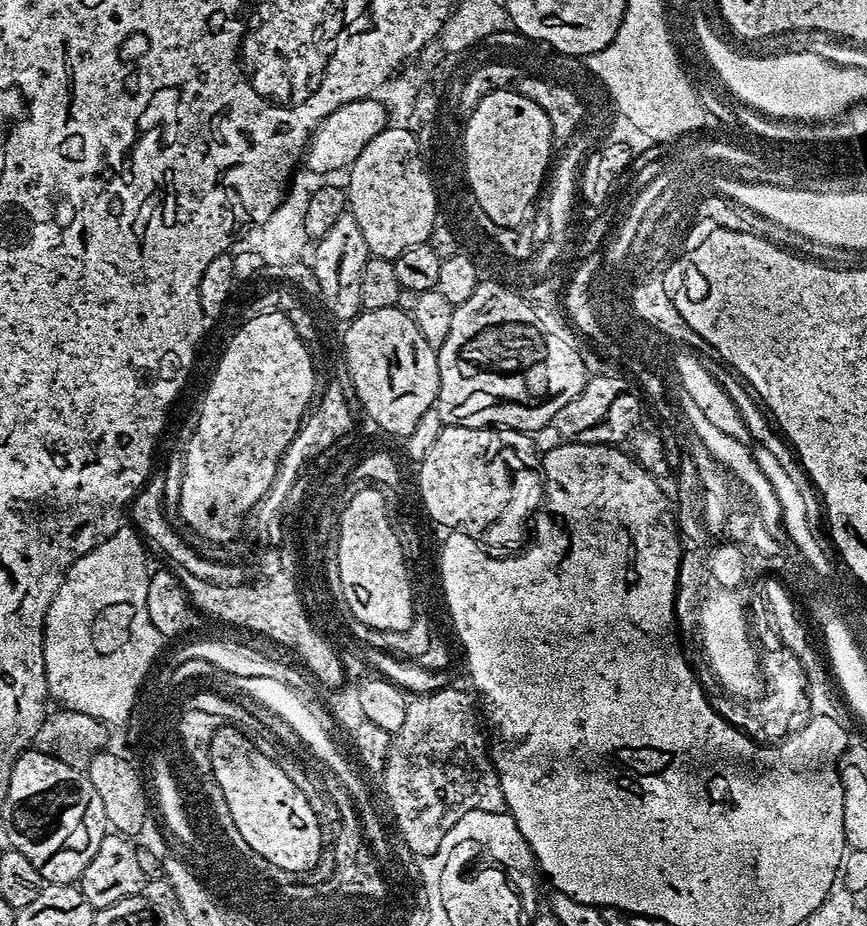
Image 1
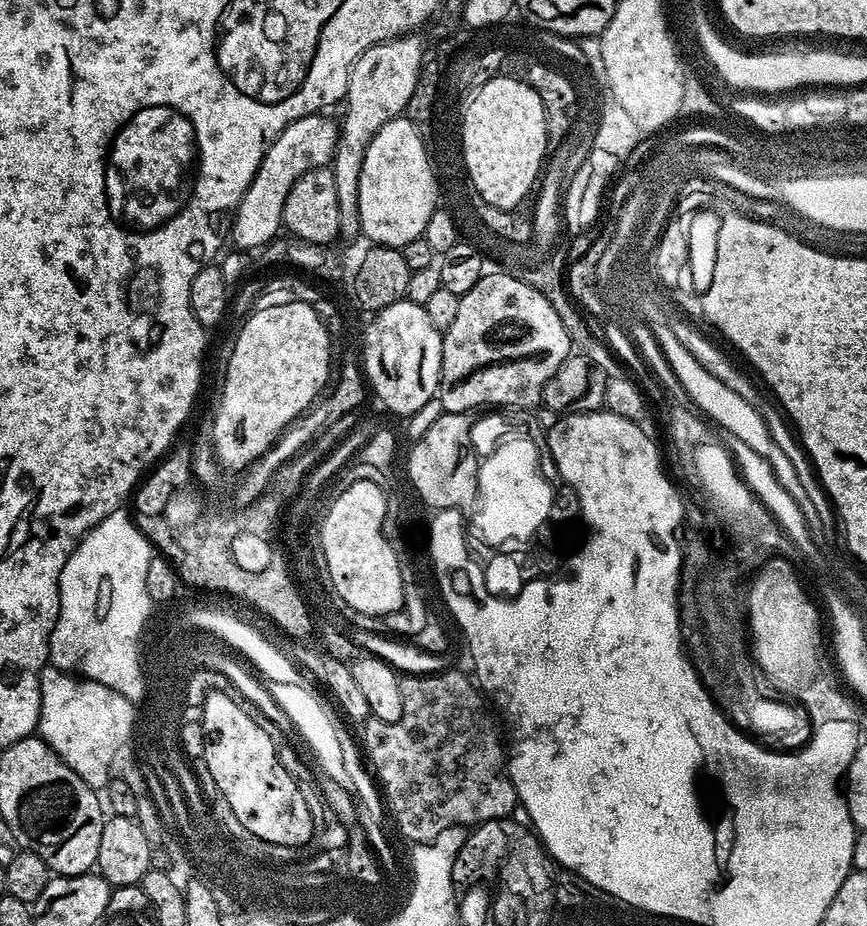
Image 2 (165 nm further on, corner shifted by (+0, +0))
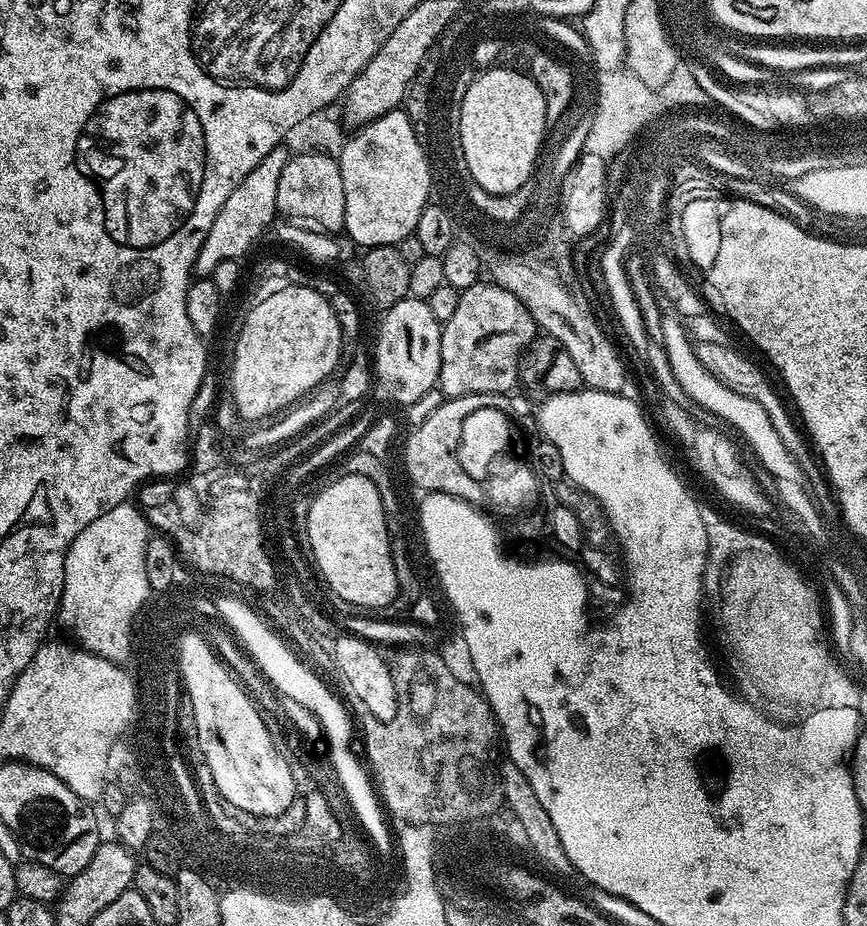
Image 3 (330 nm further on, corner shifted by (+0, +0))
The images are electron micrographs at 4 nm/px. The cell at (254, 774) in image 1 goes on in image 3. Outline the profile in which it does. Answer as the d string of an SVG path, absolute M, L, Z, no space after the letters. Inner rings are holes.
M200 642L195 646L196 652L189 651L185 658L186 664L186 678L184 682L190 689L190 719L196 725L198 734L198 743L201 746L202 754L205 756L205 764L210 768L211 774L214 776L214 785L217 786L220 791L221 798L226 805L231 806L237 813L248 813L254 816L280 816L290 806L292 802L298 797L298 790L296 790L296 776L292 773L290 765L284 761L282 753L276 749L276 744L272 741L272 736L268 733L268 728L264 725L261 709L258 707L256 701L254 701L248 693L245 691L244 686L236 679L236 677L229 671L227 664L219 658L216 652L213 651L213 645L208 642Z

